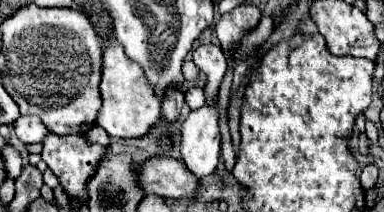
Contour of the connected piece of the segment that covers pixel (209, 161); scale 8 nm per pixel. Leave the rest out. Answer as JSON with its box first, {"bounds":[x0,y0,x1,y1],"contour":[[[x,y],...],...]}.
{"bounds":[181,105,219,181],"contour":[[[203,105],[191,111],[181,129],[181,159],[187,169],[203,181],[219,163],[219,127],[217,105]]]}

